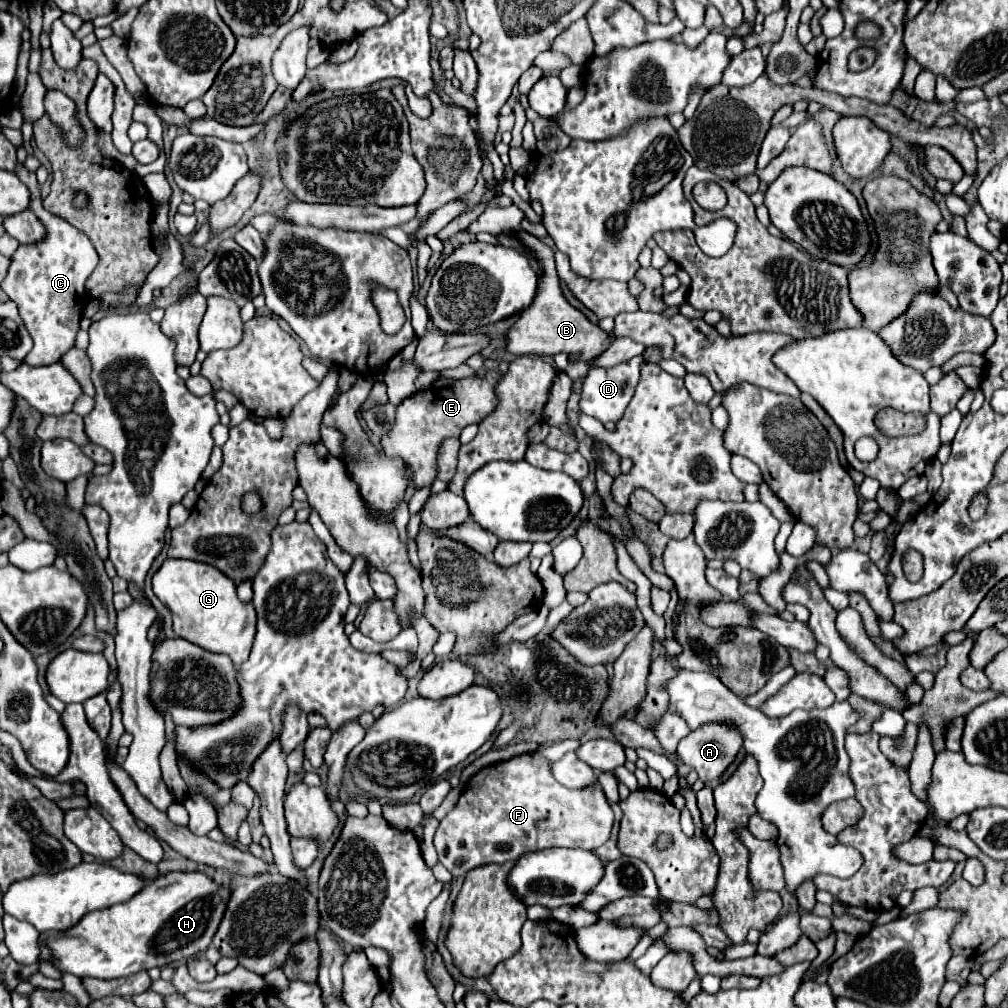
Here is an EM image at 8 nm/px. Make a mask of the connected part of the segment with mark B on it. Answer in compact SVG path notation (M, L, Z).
M518 229L518 235L524 235L524 243L528 243L528 247L532 247L536 255L540 255L540 261L544 263L544 275L542 275L542 291L538 293L536 301L532 303L532 307L528 307L528 311L520 315L520 319L508 331L506 349L512 355L550 355L552 357L556 353L566 353L568 357L576 355L578 361L592 361L600 357L610 347L612 341L606 331L590 323L578 309L574 309L564 299L560 291L560 281L554 269L554 251L522 229Z

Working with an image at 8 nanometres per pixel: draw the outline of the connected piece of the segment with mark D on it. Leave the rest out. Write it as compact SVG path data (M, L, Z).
M638 355L638 357L632 357L630 361L626 363L620 363L616 367L590 367L586 377L584 377L584 383L582 383L582 393L580 393L580 411L586 413L586 415L592 415L596 417L598 421L602 423L608 423L608 421L618 421L624 413L624 409L628 407L632 395L634 395L634 389L638 385L638 379L640 379L640 365L644 363L644 357Z

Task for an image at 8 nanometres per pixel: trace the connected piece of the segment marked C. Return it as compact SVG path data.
M18 163L16 175L30 189L30 211L40 219L40 223L46 229L46 235L38 243L20 245L16 249L16 253L12 255L8 275L2 281L2 291L18 305L18 313L34 341L34 347L24 357L24 363L48 365L60 361L60 357L74 347L76 335L80 331L80 317L88 301L84 281L94 271L98 255L88 235L84 235L74 225L66 223L66 219L44 209L36 173L26 171L24 165Z

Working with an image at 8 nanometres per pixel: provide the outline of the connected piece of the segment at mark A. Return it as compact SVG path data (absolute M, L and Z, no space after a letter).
M702 727L678 743L678 757L692 767L704 783L716 781L734 761L742 739L728 727Z

